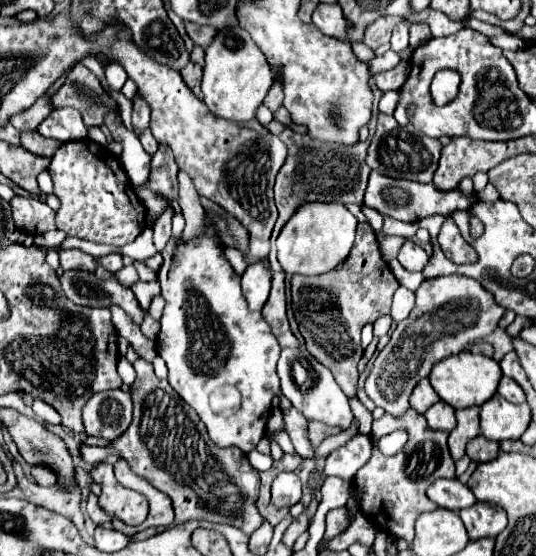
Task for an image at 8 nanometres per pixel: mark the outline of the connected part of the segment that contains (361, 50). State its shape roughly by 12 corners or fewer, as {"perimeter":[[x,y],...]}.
{"perimeter":[[363,42],[352,43],[354,54],[362,62],[375,58],[374,50]]}

